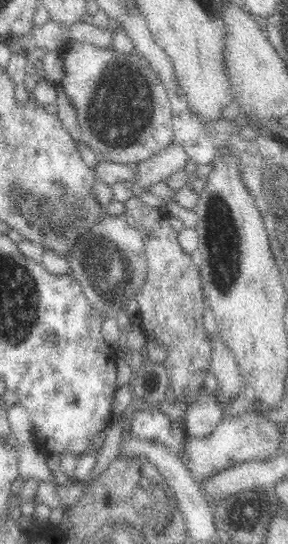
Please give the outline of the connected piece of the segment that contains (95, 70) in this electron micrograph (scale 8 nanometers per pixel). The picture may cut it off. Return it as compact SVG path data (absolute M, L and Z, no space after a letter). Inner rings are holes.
M72 40L60 50L64 52L64 78L60 81L62 91L77 111L79 140L93 150L97 162L135 166L158 156L172 144L174 133L169 99L150 63L135 54L116 53L106 43L96 47L87 41ZM114 72L118 72L118 76ZM118 108L120 122L112 122L118 116Z

